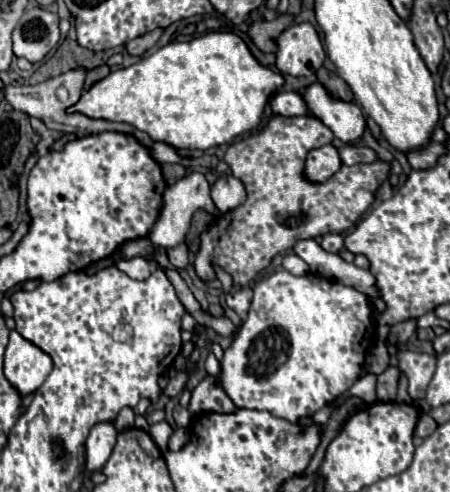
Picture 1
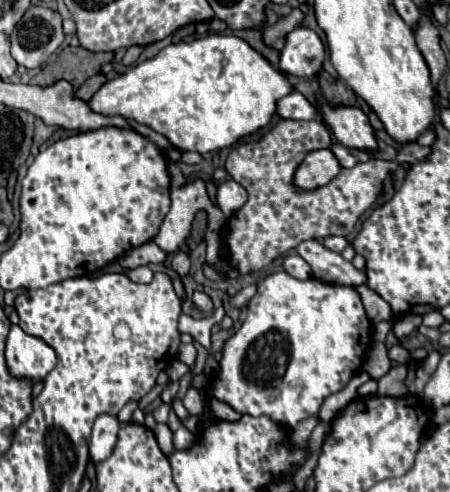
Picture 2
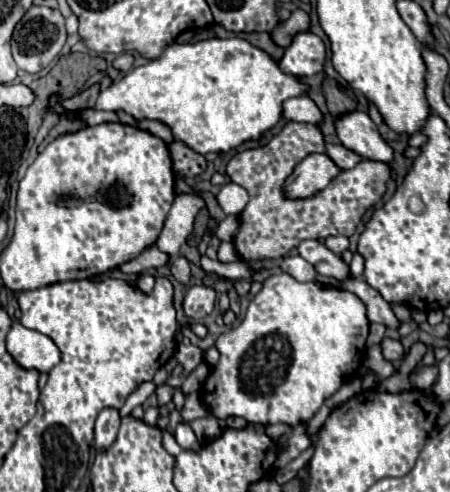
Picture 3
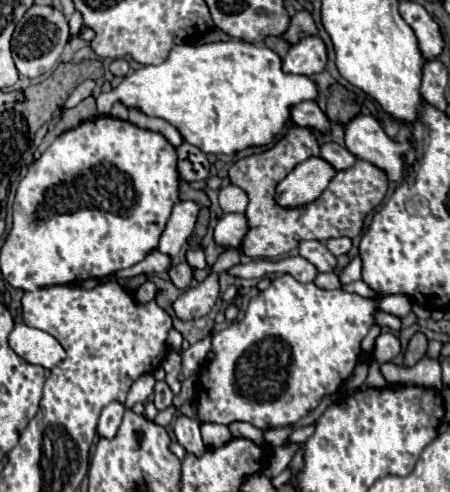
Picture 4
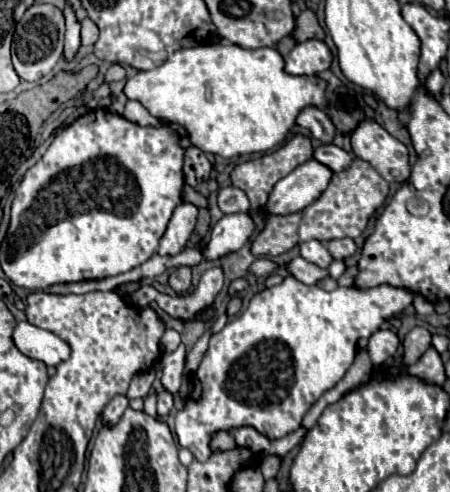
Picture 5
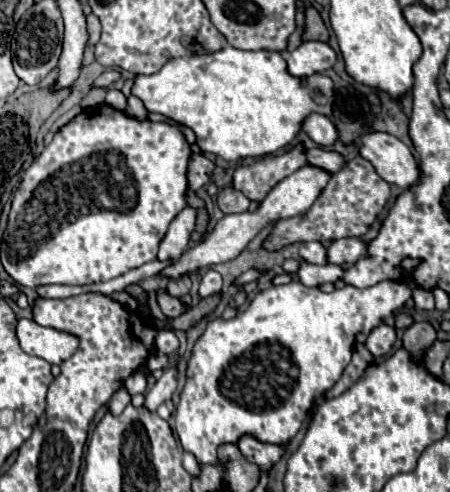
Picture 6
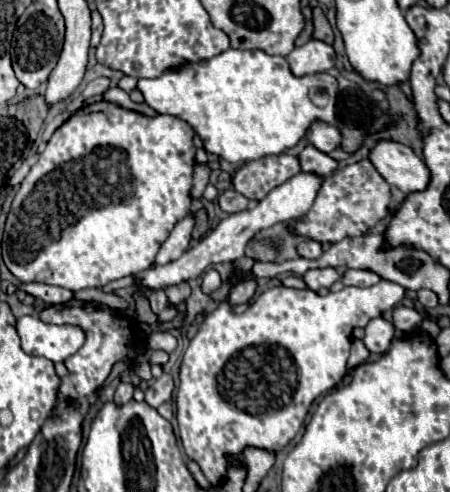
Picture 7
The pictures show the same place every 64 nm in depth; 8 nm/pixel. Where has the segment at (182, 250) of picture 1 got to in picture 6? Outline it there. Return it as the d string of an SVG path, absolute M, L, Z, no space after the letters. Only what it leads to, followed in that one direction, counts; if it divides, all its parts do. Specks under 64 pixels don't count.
M184 274L184 276L180 276L180 278L172 278L172 280L168 282L166 290L168 290L170 296L174 296L174 298L182 298L184 294L190 292L190 276Z

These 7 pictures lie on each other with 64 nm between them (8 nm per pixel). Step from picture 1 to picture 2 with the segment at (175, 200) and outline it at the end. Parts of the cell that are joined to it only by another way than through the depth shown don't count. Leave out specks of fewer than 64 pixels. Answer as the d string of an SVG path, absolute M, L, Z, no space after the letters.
M196 178L196 180L192 180L192 182L184 184L184 186L180 186L178 190L172 190L172 192L170 192L170 200L172 200L172 206L170 206L170 210L168 210L168 214L166 214L166 218L164 218L162 226L160 226L160 230L158 230L158 234L154 236L154 242L156 242L166 254L174 254L174 252L184 244L186 236L190 234L194 214L199 210L204 210L208 214L208 220L211 221L211 225L209 225L209 237L207 238L209 245L207 245L206 248L206 263L218 272L221 277L227 278L227 275L221 273L215 265L219 259L220 229L225 224L226 217L219 207L214 205L214 202L210 200L210 196L208 196L208 192L206 192L204 180Z

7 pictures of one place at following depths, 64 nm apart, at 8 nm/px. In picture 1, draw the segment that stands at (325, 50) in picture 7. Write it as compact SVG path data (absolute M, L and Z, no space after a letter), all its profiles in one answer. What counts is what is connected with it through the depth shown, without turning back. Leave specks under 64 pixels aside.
M310 22L292 24L276 38L276 68L282 74L314 76L324 64L326 52Z

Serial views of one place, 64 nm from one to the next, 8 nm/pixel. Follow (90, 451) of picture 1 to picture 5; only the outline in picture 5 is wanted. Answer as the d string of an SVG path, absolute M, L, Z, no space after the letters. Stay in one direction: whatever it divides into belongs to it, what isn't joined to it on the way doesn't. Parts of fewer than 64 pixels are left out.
M114 396L114 398L106 404L106 408L104 408L104 412L102 412L102 426L112 428L112 426L122 418L122 414L124 414L126 408L128 408L128 398L126 398L126 396Z

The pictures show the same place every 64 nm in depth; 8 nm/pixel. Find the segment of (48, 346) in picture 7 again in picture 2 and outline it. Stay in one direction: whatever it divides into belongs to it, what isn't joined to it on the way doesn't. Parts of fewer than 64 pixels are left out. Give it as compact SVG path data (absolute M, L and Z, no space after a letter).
M12 326L6 340L6 364L14 378L38 382L56 366L56 354L44 340L28 336L20 326Z

